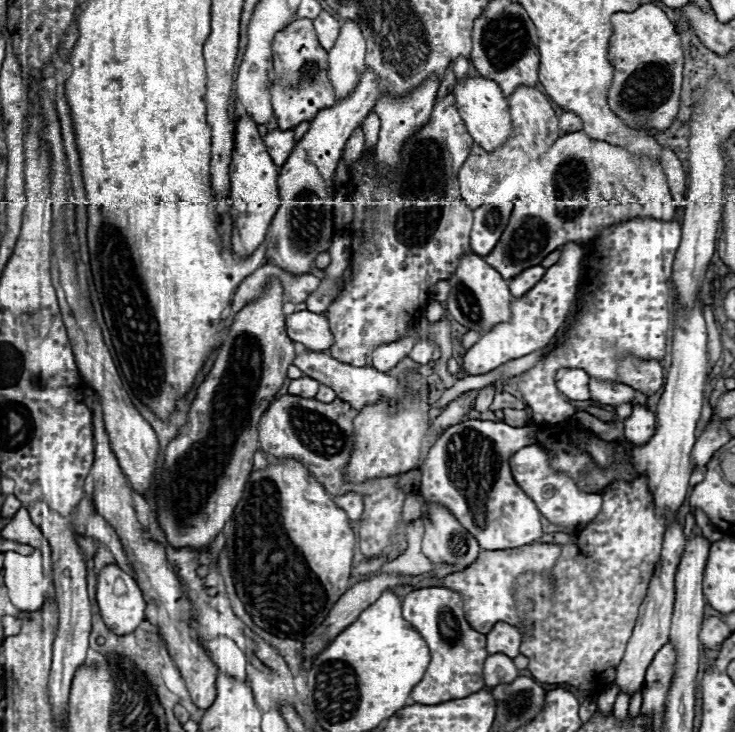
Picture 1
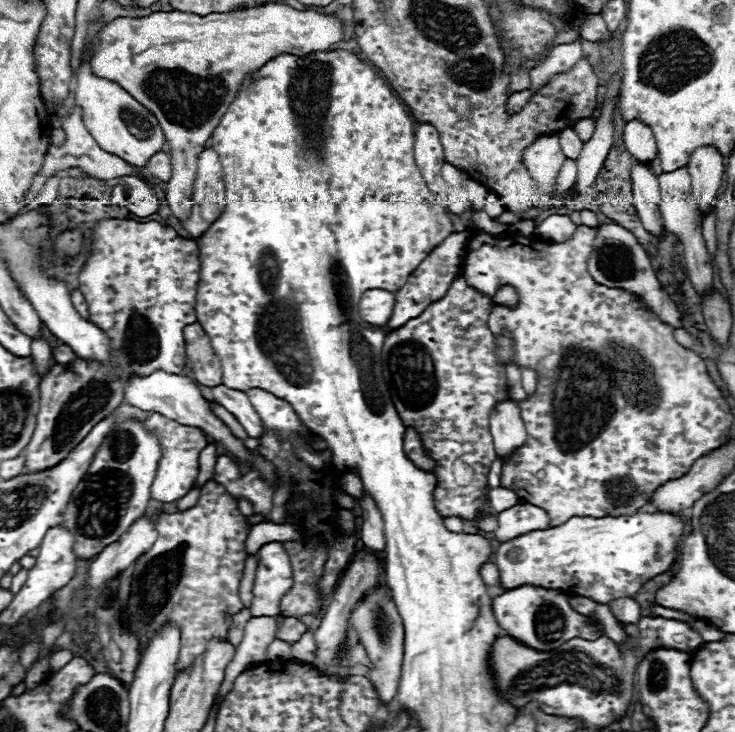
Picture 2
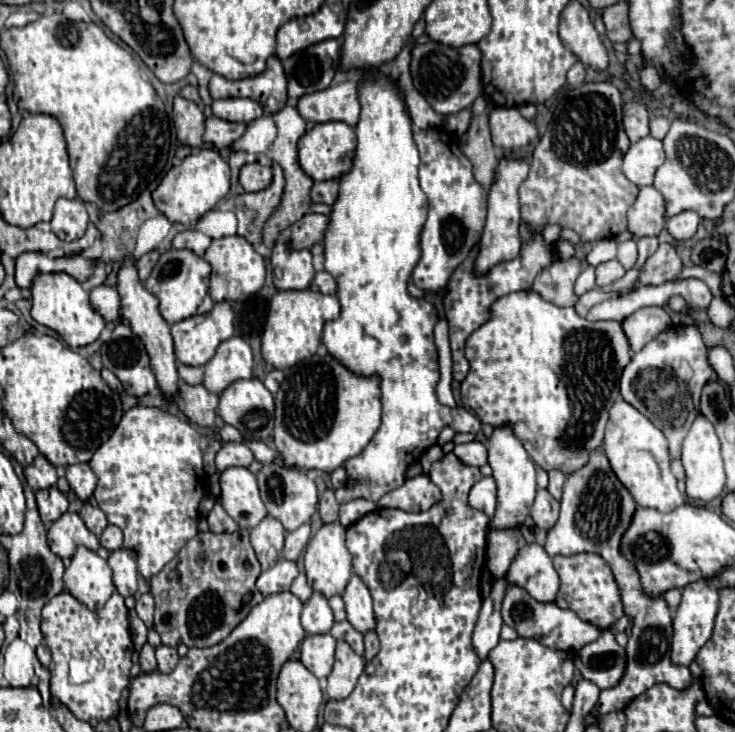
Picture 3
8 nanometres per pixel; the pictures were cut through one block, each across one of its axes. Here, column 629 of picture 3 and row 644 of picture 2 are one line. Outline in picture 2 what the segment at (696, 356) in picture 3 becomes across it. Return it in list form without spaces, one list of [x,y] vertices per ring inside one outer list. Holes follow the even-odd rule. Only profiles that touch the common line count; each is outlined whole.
[[[386,588],[372,590],[364,600],[358,602],[358,606],[352,610],[352,626],[358,632],[362,644],[366,646],[370,660],[376,664],[374,670],[368,670],[374,688],[380,700],[390,702],[398,690],[398,674],[400,674],[402,652],[404,652],[404,626],[394,602],[386,596]]]

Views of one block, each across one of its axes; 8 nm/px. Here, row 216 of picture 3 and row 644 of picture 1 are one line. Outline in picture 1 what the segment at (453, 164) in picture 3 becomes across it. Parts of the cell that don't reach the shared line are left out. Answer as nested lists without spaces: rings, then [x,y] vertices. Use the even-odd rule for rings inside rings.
[[[420,588],[410,592],[402,602],[404,620],[408,620],[430,648],[430,666],[424,678],[414,686],[410,698],[416,704],[440,704],[454,698],[466,698],[486,688],[482,678],[482,664],[488,658],[486,636],[472,630],[462,612],[462,600],[454,590]]]

